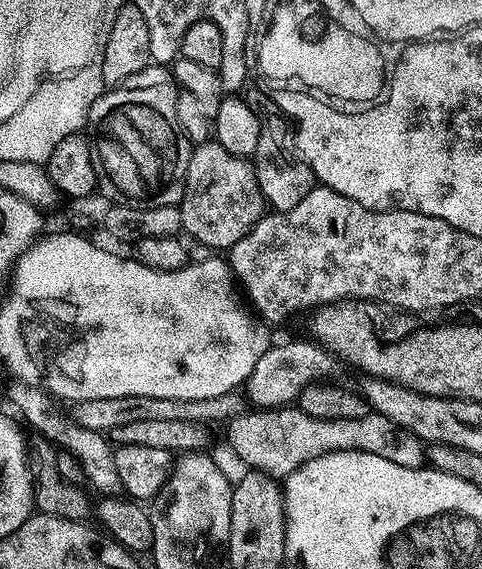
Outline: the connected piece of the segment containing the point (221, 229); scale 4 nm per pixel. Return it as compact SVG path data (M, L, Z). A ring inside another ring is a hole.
M216 139L194 144L187 163L185 190L179 208L186 238L194 237L209 251L232 249L263 216L261 192L252 164L246 158L231 155Z

